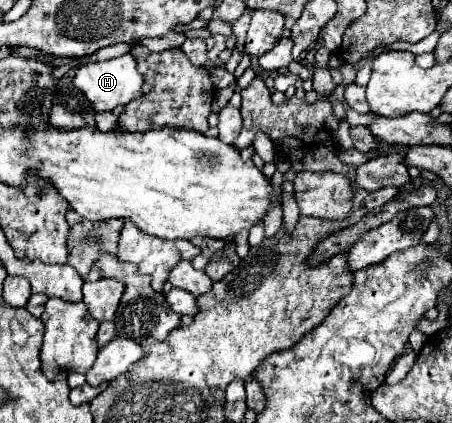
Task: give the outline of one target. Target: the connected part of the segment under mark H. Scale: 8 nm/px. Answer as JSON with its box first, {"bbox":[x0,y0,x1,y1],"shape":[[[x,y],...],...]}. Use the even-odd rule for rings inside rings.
{"bbox":[74,54,142,112],"shape":[[[124,54],[118,58],[110,58],[104,62],[88,62],[76,68],[74,74],[74,86],[78,90],[84,92],[84,96],[92,102],[96,112],[104,112],[104,110],[114,110],[116,106],[126,106],[128,102],[132,102],[134,98],[138,98],[142,94],[142,76],[136,70],[136,60],[132,54]]]}

